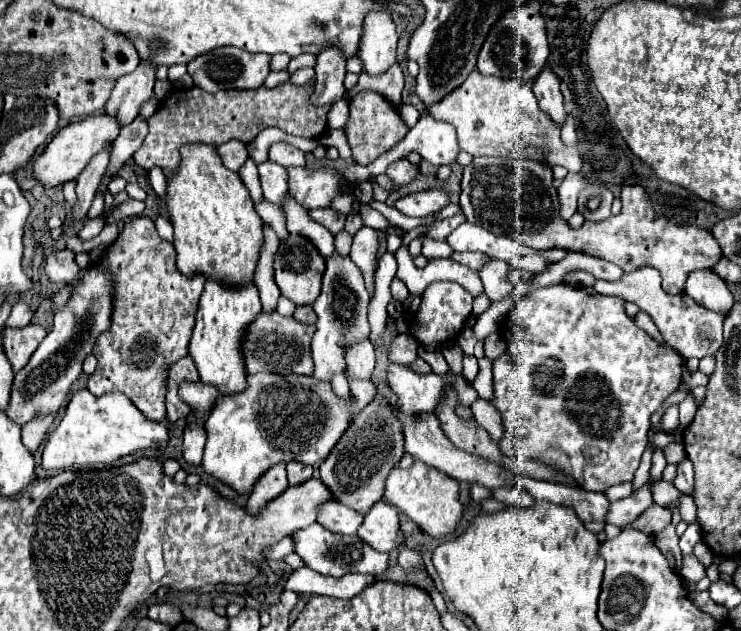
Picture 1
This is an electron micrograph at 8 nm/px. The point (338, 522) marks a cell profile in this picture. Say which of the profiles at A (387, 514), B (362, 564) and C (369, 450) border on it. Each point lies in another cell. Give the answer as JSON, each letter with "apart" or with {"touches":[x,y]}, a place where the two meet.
{"A":{"touches":[360,524]},"B":{"touches":[333,531]},"C":{"touches":[349,507]}}

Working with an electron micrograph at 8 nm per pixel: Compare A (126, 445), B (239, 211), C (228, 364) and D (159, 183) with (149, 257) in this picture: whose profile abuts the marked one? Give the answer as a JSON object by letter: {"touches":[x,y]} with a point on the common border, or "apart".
{"A":{"touches":[128,399]},"B":{"touches":[181,271]},"C":{"touches":[195,317]},"D":"apart"}

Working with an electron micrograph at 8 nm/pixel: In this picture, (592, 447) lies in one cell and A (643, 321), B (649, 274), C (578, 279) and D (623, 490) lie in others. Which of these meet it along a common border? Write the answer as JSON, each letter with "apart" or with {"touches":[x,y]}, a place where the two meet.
{"A":{"touches":[648,334]},"B":{"touches":[608,295]},"C":{"touches":[576,286]},"D":{"touches":[615,485]}}

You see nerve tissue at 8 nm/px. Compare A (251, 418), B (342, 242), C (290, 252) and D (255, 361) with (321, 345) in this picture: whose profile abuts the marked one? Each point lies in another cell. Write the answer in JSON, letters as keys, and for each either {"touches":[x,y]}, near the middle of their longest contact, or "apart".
{"A":{"touches":[320,380]},"B":{"touches":[341,255]},"C":{"touches":[321,282]},"D":{"touches":[310,350]}}

